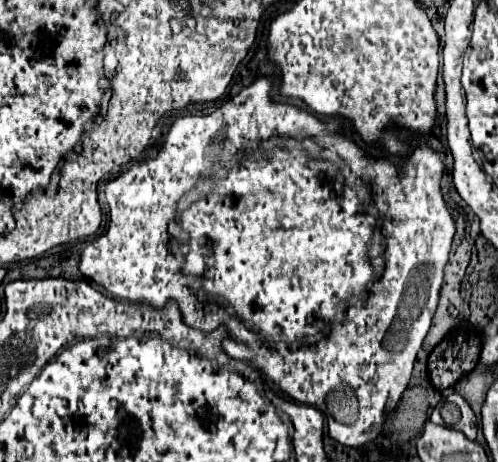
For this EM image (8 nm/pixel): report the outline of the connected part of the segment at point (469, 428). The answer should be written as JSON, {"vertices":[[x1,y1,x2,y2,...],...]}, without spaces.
{"vertices":[[452,393,450,397,448,397,452,403,456,403,458,407,460,407,460,411,462,411,462,419,460,419,460,423,458,425,454,425,454,429,456,431,460,431,460,433,464,433,468,439,476,439,476,431,478,431,478,427,476,427,476,415,474,415,474,411,472,411,472,407,466,403,466,399,464,397,460,397,458,393]]}

